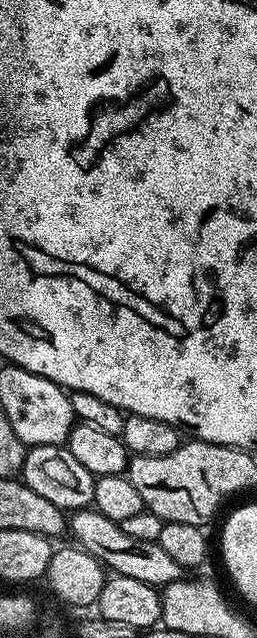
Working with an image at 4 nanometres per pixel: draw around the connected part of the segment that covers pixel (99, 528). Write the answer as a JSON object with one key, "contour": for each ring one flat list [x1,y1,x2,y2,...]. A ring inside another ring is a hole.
{"contour":[[95,509,73,510,71,512,70,535,76,538,73,540,79,546,90,552,100,563,103,563,109,572,134,577,138,581,146,581,153,585,172,583,175,579,181,578,182,568,167,556,166,549,162,549,159,542,151,543,150,541,136,540,132,536,127,536,126,533,122,533,120,524,110,521,110,517,102,517,102,513,98,513]]}

